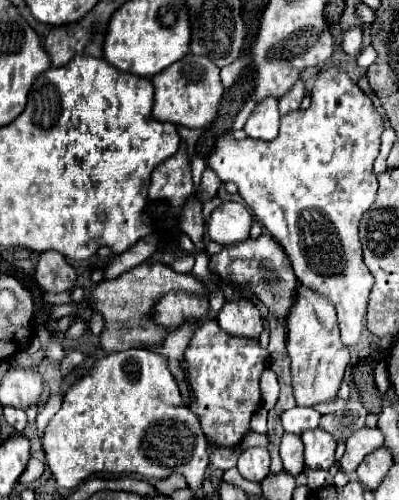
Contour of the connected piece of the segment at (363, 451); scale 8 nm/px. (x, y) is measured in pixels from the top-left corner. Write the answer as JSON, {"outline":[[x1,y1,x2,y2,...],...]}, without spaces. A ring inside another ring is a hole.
{"outline":[[361,428,359,432,351,434,347,438,347,450,339,462,339,468,345,472,345,474,353,474,357,472,359,464,363,462,363,458,371,452,375,452,375,448,381,448,383,446,383,434,379,428]]}

